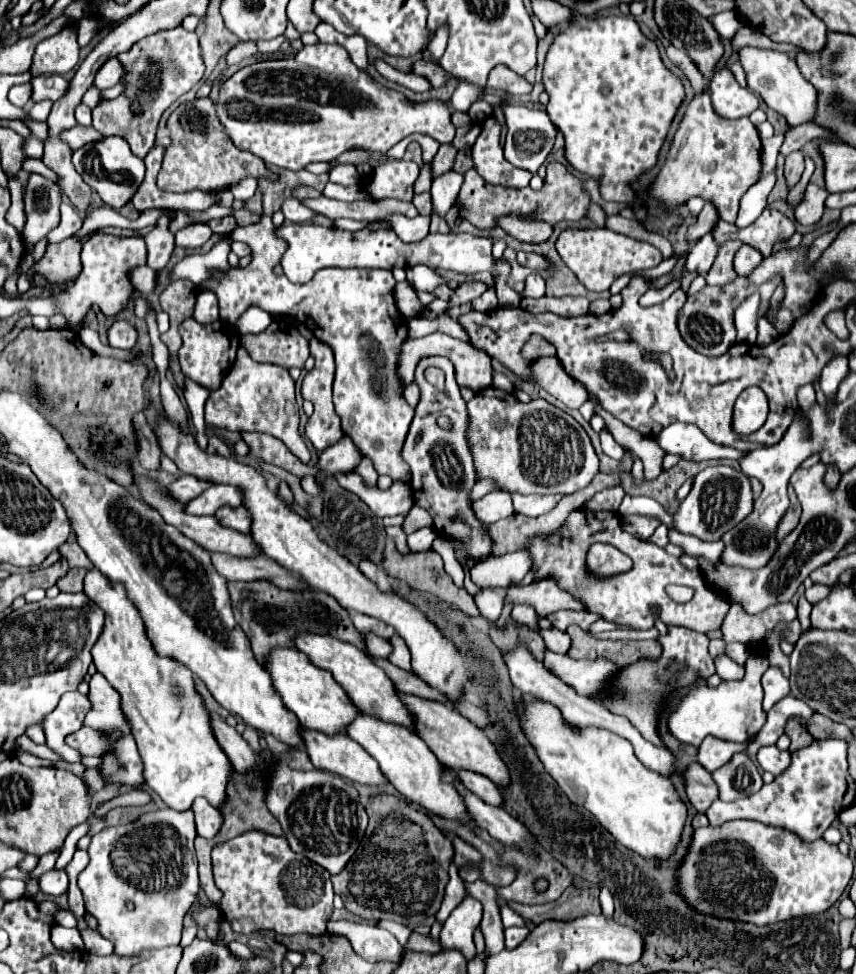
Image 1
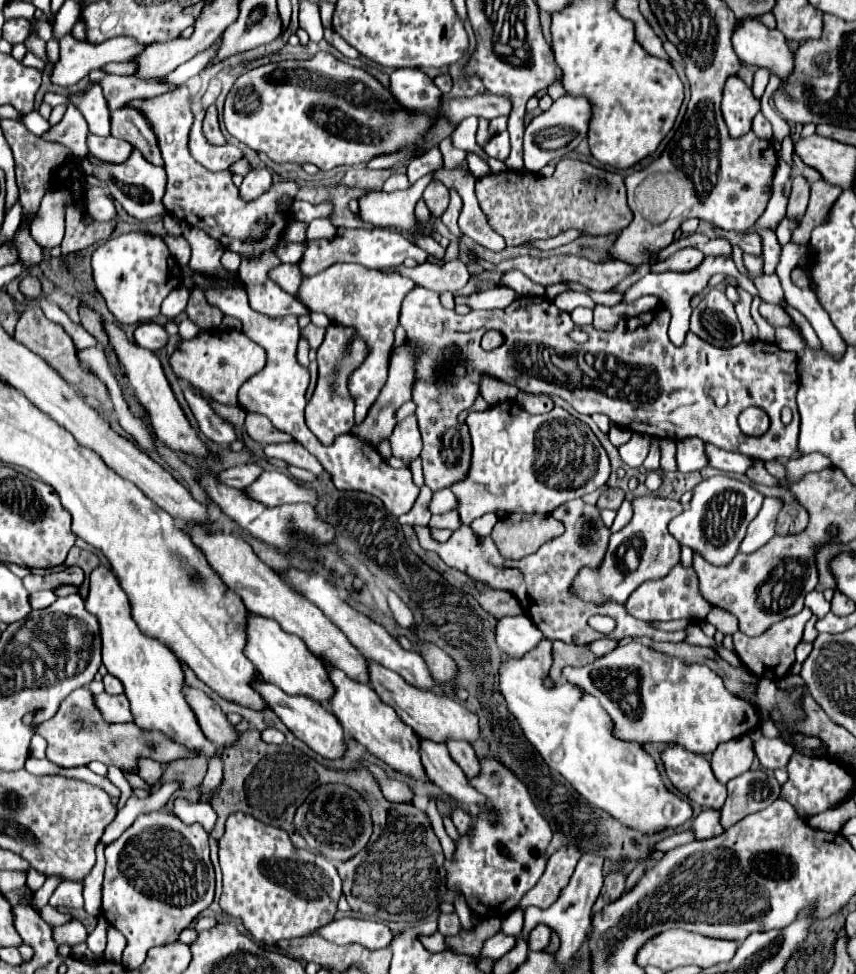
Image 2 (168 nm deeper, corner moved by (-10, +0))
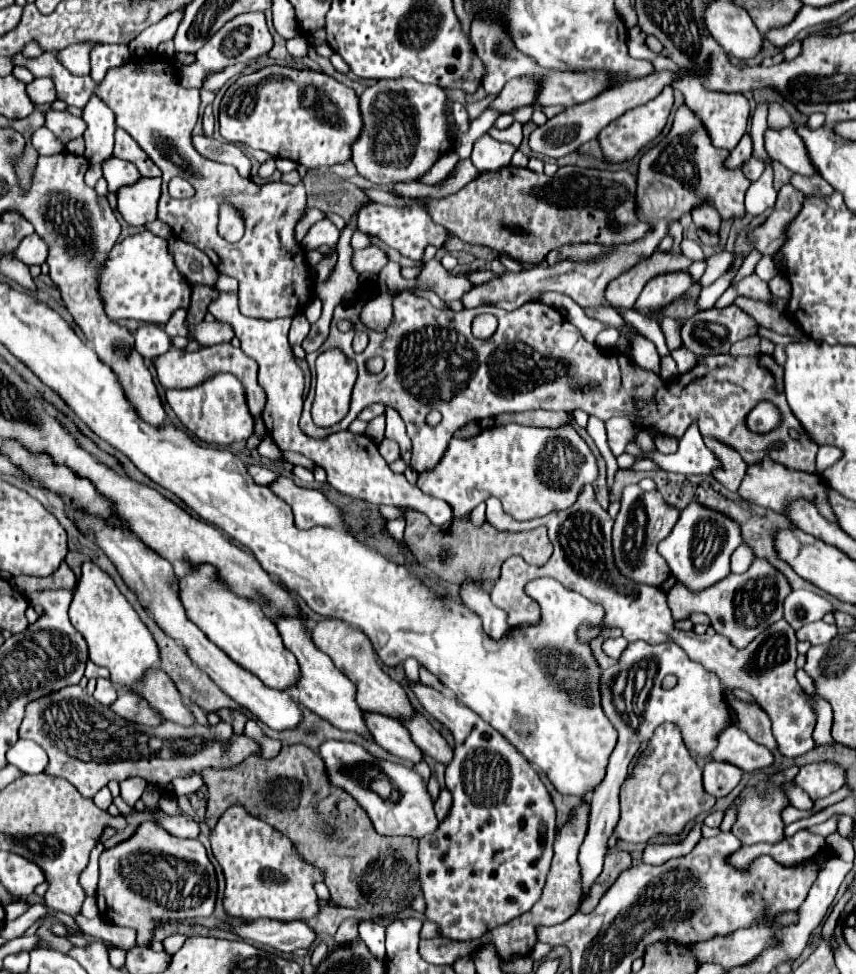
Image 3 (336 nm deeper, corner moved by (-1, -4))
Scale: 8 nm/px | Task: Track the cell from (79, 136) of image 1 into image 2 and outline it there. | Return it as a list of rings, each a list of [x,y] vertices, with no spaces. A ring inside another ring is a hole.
[[[88,135],[88,149],[92,155],[108,163],[124,163],[132,153],[132,145],[128,145],[126,141],[120,141],[116,137],[96,137],[96,135]]]

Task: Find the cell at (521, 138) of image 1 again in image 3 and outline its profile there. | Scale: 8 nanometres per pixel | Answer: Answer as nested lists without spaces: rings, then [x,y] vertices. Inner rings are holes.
[[[661,71],[661,73],[653,73],[651,77],[643,77],[643,79],[635,79],[635,81],[625,81],[619,87],[611,87],[605,93],[599,93],[597,97],[579,103],[579,105],[571,105],[565,111],[557,113],[555,117],[551,117],[545,125],[537,127],[531,135],[529,135],[529,147],[533,153],[551,157],[551,159],[559,159],[565,157],[573,151],[577,151],[583,143],[591,141],[597,137],[597,133],[611,123],[613,119],[621,117],[627,109],[633,109],[637,105],[643,105],[647,101],[651,101],[653,97],[657,97],[661,93],[661,89],[665,85],[669,85],[673,81],[673,75],[669,71]]]

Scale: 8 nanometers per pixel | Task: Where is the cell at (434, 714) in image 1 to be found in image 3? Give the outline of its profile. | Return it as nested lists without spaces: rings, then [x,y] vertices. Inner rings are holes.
[[[339,619],[319,621],[313,627],[313,643],[319,645],[319,649],[333,659],[337,669],[341,673],[345,673],[357,685],[357,701],[363,711],[381,713],[381,715],[387,715],[387,717],[393,717],[399,721],[413,719],[415,707],[411,705],[405,689],[381,669],[381,665],[377,663],[373,645],[363,631],[353,629],[351,625],[347,625],[345,621],[339,621]]]

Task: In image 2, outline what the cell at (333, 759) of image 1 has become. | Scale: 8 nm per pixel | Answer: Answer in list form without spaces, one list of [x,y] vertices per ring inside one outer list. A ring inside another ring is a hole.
[[[254,673],[252,687],[260,693],[260,697],[262,697],[264,703],[266,703],[266,707],[272,709],[272,711],[278,715],[278,719],[280,719],[298,739],[302,739],[312,751],[320,753],[320,755],[326,757],[326,759],[338,759],[338,757],[342,757],[342,753],[344,753],[344,749],[346,749],[344,729],[340,727],[338,719],[336,719],[324,705],[320,705],[320,703],[316,703],[316,701],[312,701],[312,699],[308,699],[308,697],[304,697],[304,695],[288,695],[288,693],[284,693],[280,687],[276,687],[276,685],[272,685],[272,683],[268,683],[268,681],[264,681],[264,679],[260,677],[260,673]]]

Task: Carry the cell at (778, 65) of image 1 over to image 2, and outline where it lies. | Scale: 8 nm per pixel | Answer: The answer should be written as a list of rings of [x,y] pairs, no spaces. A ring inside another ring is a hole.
[[[758,19],[736,21],[732,45],[742,63],[770,67],[772,73],[778,73],[782,83],[792,73],[794,57],[784,35],[778,29],[768,29]]]

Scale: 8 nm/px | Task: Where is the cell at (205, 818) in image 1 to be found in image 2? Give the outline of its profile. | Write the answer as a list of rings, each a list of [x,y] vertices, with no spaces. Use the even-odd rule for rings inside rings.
[[[178,797],[174,801],[172,811],[176,813],[176,817],[180,817],[184,823],[200,823],[206,831],[212,831],[214,823],[216,823],[216,813],[212,809],[210,803],[202,803],[202,801],[188,801]]]

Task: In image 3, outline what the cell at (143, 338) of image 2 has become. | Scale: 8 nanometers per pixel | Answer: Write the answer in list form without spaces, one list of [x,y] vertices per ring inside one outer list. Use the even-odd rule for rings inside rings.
[[[141,325],[135,331],[135,351],[145,359],[159,357],[171,347],[171,337],[159,325]]]

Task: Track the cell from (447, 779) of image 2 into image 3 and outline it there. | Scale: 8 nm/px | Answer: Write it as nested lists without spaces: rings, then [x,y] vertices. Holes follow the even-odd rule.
[[[367,713],[367,727],[371,729],[371,735],[385,751],[389,751],[413,765],[417,765],[425,759],[423,751],[413,743],[411,735],[399,721],[377,715],[377,713]]]

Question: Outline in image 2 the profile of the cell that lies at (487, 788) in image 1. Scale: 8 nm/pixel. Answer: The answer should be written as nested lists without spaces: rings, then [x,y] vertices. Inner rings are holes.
[[[446,741],[450,757],[460,765],[460,769],[466,773],[466,777],[476,777],[480,771],[480,763],[476,759],[474,749],[466,741]]]

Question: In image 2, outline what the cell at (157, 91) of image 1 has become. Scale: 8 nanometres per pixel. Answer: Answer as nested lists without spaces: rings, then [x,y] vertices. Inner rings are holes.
[[[122,107],[112,113],[112,137],[128,141],[152,165],[164,165],[156,137],[152,133],[148,121],[136,109]]]

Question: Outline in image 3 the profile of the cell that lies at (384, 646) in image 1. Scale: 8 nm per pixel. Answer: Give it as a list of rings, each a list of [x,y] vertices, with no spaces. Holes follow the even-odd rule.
[[[407,679],[407,685],[425,711],[447,725],[455,737],[455,757],[445,771],[445,785],[453,795],[451,813],[435,833],[419,841],[421,889],[427,903],[425,915],[441,927],[441,933],[447,939],[479,939],[497,925],[511,921],[511,917],[525,913],[539,899],[553,857],[555,807],[537,771],[499,731],[479,719],[471,709],[457,703],[455,697],[443,695],[421,681]]]

